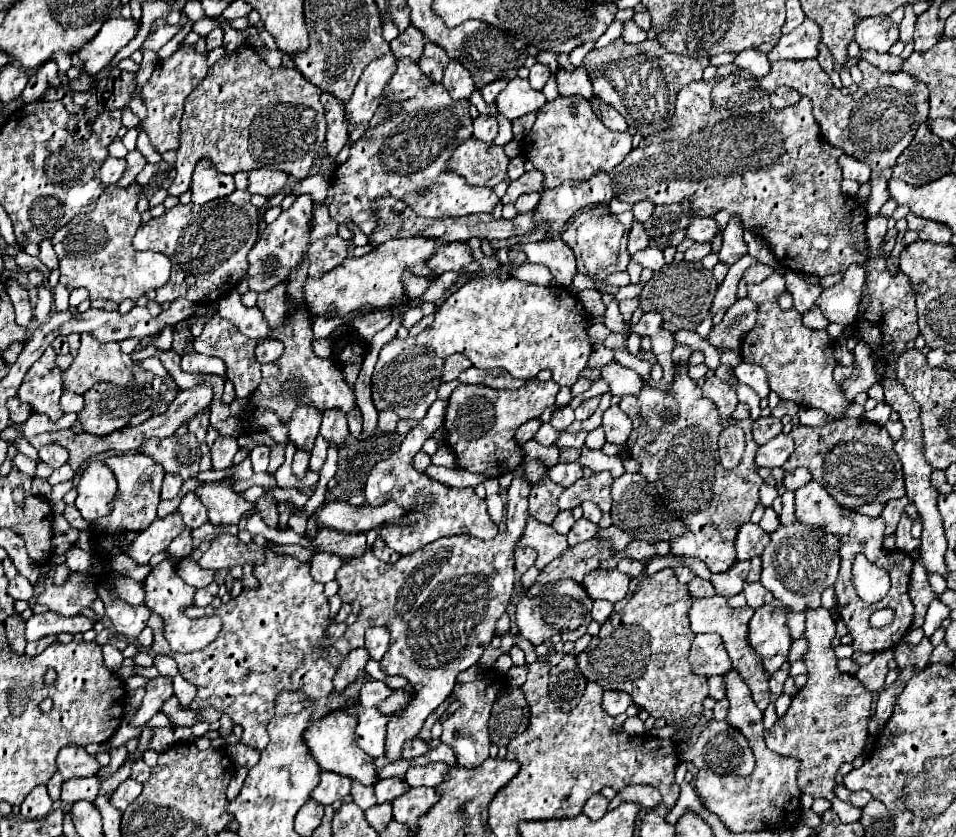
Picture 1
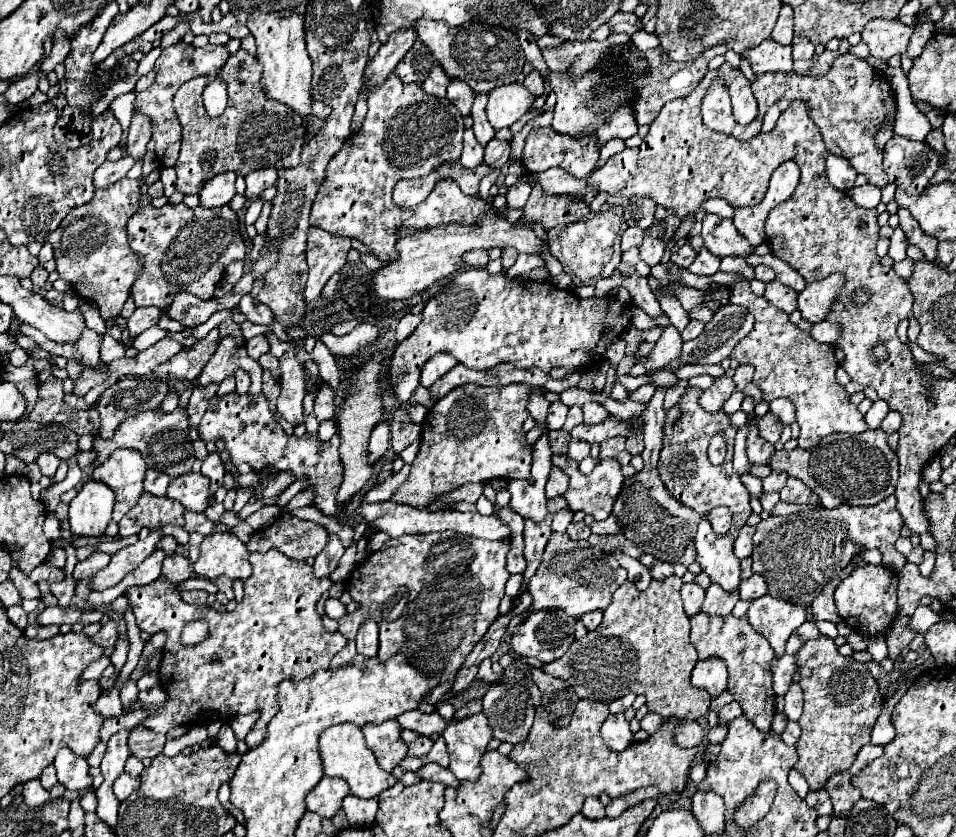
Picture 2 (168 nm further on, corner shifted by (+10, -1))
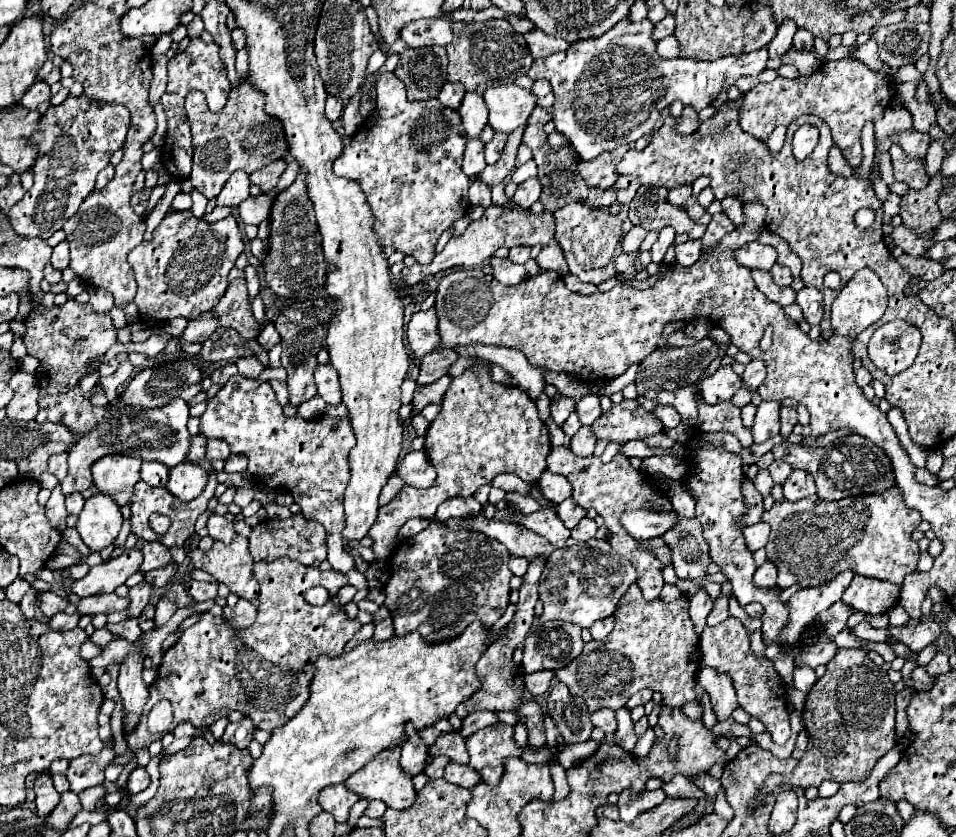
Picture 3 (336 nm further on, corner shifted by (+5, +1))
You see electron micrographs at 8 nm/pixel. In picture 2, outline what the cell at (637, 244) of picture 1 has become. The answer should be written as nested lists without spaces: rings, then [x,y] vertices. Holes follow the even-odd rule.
[[[629,227],[629,229],[623,233],[623,237],[621,237],[621,249],[627,251],[627,249],[631,249],[631,247],[641,245],[643,237],[645,237],[645,231],[643,231],[643,229],[639,229],[639,227]]]

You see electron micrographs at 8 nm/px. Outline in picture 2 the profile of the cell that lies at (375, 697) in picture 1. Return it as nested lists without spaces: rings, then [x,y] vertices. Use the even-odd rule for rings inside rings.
[[[419,709],[415,711],[405,711],[395,719],[401,727],[419,731],[421,735],[441,735],[441,731],[447,727],[447,721],[439,717],[439,713],[421,713]]]

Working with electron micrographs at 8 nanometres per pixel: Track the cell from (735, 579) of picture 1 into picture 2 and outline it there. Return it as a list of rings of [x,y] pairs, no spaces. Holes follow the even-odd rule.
[[[709,585],[703,611],[709,615],[729,615],[737,601],[739,601],[737,591],[723,591],[719,585]]]

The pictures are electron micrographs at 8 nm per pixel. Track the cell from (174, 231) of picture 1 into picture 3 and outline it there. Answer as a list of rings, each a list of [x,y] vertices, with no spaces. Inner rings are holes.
[[[168,211],[154,229],[152,241],[142,241],[130,251],[128,263],[134,269],[138,293],[134,303],[146,325],[160,325],[174,317],[196,319],[218,305],[228,287],[228,273],[244,251],[236,219],[230,215],[216,223],[196,219],[192,211]]]

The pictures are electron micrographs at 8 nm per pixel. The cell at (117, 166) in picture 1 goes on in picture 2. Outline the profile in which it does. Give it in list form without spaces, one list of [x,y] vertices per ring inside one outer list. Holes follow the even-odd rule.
[[[121,157],[119,161],[105,161],[93,177],[95,187],[107,187],[111,183],[117,183],[119,179],[123,179],[127,175],[127,171],[133,167],[133,159],[131,157]]]

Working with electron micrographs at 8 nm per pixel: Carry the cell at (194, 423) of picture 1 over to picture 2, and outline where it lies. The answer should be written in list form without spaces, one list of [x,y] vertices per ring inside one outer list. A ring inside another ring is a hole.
[[[211,383],[207,387],[199,387],[193,391],[191,399],[189,399],[189,405],[187,405],[187,415],[189,415],[189,433],[191,433],[191,441],[197,441],[199,439],[199,433],[197,433],[197,425],[199,425],[199,419],[203,417],[203,411],[207,409],[211,397],[217,393],[217,383]]]

